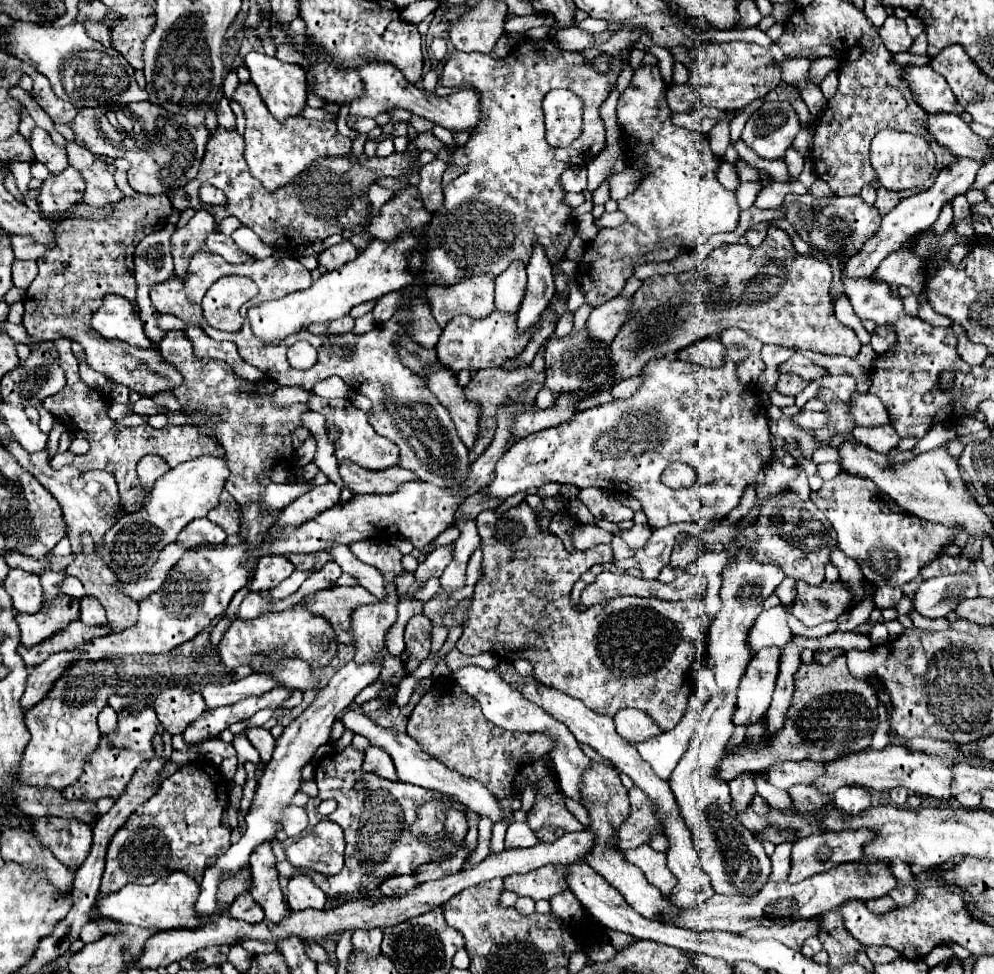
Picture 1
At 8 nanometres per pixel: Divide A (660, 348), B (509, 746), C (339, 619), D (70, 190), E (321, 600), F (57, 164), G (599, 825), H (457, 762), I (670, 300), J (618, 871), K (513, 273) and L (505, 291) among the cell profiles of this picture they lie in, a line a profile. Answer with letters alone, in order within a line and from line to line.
A I
B H
C E
D
F
G J
K L

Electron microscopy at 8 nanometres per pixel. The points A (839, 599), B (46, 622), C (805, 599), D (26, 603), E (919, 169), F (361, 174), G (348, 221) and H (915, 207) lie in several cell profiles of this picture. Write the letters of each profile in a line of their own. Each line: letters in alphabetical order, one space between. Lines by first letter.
A C
B
D
E
F G
H

